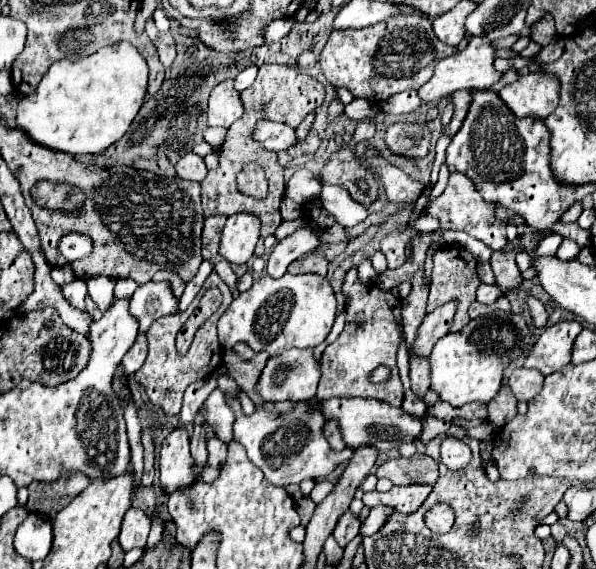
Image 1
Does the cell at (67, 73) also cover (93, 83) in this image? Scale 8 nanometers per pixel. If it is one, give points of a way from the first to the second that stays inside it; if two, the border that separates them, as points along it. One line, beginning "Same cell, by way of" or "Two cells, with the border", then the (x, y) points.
Same cell, by way of (86, 95)

